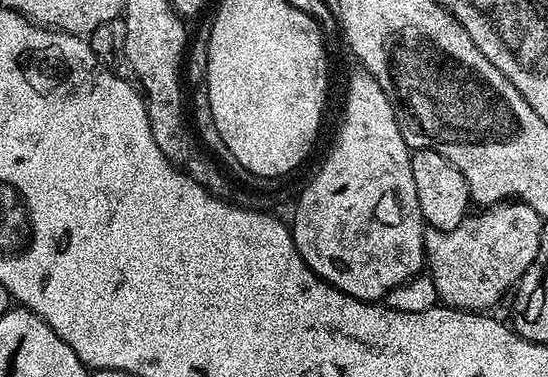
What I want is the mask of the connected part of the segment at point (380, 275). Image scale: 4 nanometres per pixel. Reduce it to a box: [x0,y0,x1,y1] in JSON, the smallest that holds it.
[291,73,427,303]

